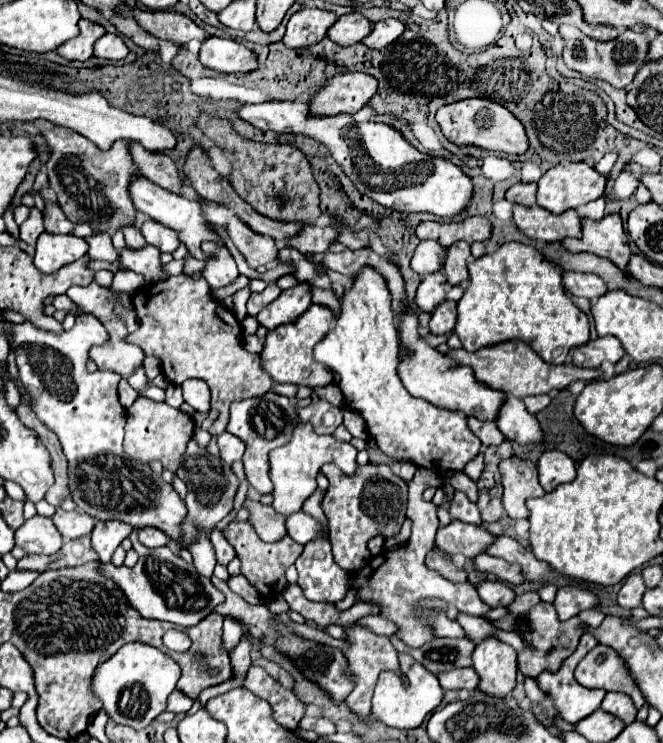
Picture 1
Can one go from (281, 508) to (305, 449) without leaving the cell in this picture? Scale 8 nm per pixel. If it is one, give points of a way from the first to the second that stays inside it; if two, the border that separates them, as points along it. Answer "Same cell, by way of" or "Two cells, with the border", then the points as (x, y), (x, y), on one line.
Same cell, by way of (303, 456)

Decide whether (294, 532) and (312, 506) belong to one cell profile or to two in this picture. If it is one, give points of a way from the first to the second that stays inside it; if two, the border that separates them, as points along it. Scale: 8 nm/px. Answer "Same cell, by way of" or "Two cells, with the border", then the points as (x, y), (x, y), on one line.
Two cells, with the border (302, 509), (304, 512), (306, 512), (306, 514), (309, 514), (310, 516), (312, 516), (312, 518), (319, 520), (323, 525), (326, 526)

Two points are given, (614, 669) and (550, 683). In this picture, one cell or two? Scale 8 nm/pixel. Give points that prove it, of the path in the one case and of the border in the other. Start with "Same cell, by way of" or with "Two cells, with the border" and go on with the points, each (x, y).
Two cells, with the border (586, 656), (576, 666), (574, 672), (575, 679), (584, 688), (606, 691)

